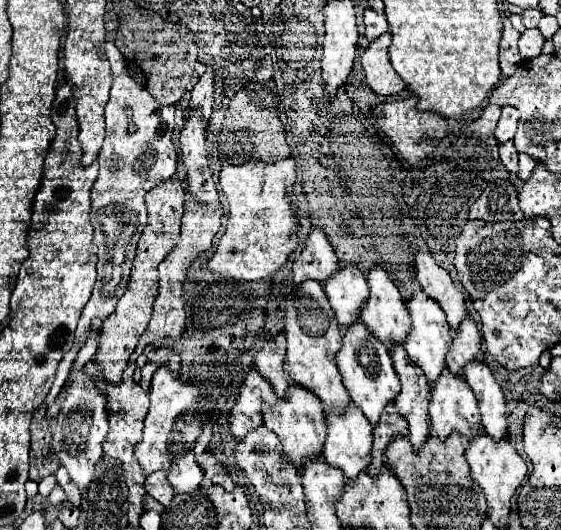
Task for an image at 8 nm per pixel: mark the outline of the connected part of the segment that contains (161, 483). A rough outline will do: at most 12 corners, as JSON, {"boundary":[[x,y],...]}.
{"boundary":[[154,472],[145,480],[145,490],[167,506],[173,488],[167,472]]}

